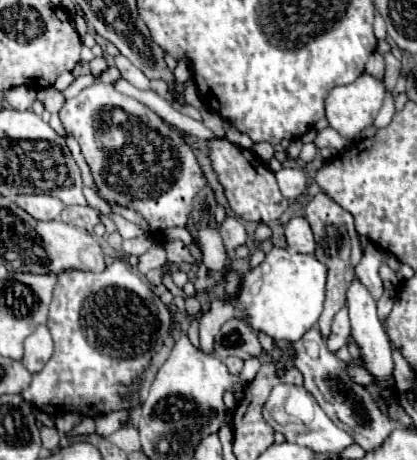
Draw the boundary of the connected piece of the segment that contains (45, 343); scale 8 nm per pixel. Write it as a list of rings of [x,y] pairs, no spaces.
[[[39,325],[33,335],[27,337],[25,341],[25,355],[23,355],[23,365],[31,371],[37,373],[43,369],[43,365],[49,361],[53,353],[53,339],[47,329],[47,325]]]

